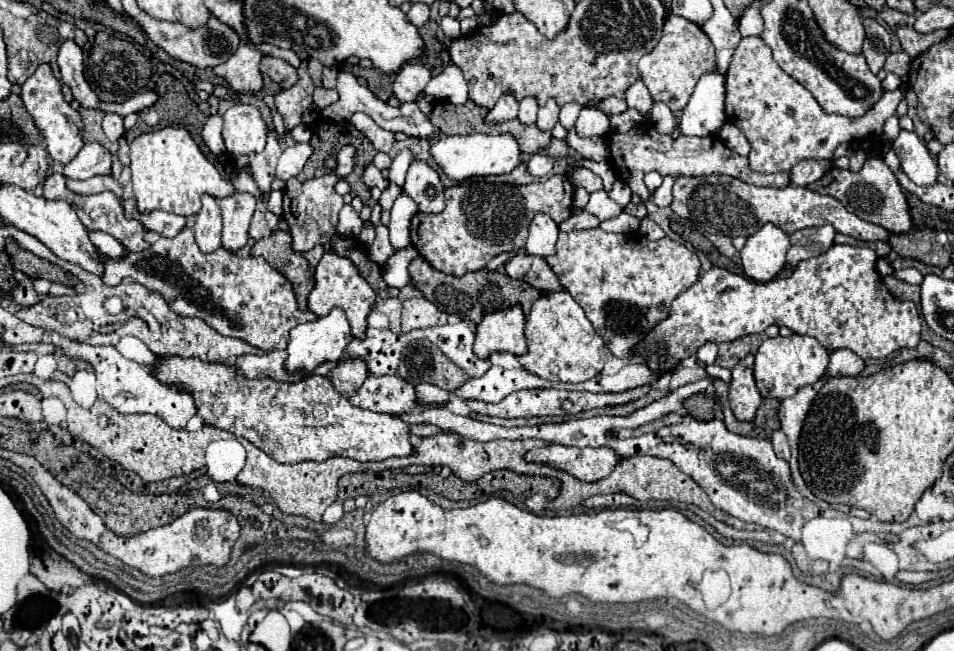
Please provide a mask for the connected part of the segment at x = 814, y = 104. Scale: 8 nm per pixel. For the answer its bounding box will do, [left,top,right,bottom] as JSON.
[726,37,904,173]

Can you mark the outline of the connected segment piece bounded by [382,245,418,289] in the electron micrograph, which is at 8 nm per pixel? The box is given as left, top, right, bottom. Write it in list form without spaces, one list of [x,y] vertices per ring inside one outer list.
[[[410,245],[406,249],[396,251],[382,267],[382,277],[390,287],[404,287],[410,285],[410,275],[408,275],[408,265],[410,261],[418,257],[418,251]]]

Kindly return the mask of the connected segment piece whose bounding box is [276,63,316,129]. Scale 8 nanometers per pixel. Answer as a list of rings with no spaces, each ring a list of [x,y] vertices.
[[[306,63],[298,67],[298,81],[290,89],[284,89],[276,95],[276,109],[284,117],[284,123],[288,129],[302,123],[302,113],[312,105],[312,91],[314,81],[310,79],[306,71]]]

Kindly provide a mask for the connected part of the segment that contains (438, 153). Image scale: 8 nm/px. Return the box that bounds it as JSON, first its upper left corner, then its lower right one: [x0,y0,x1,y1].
[430,133,522,181]

